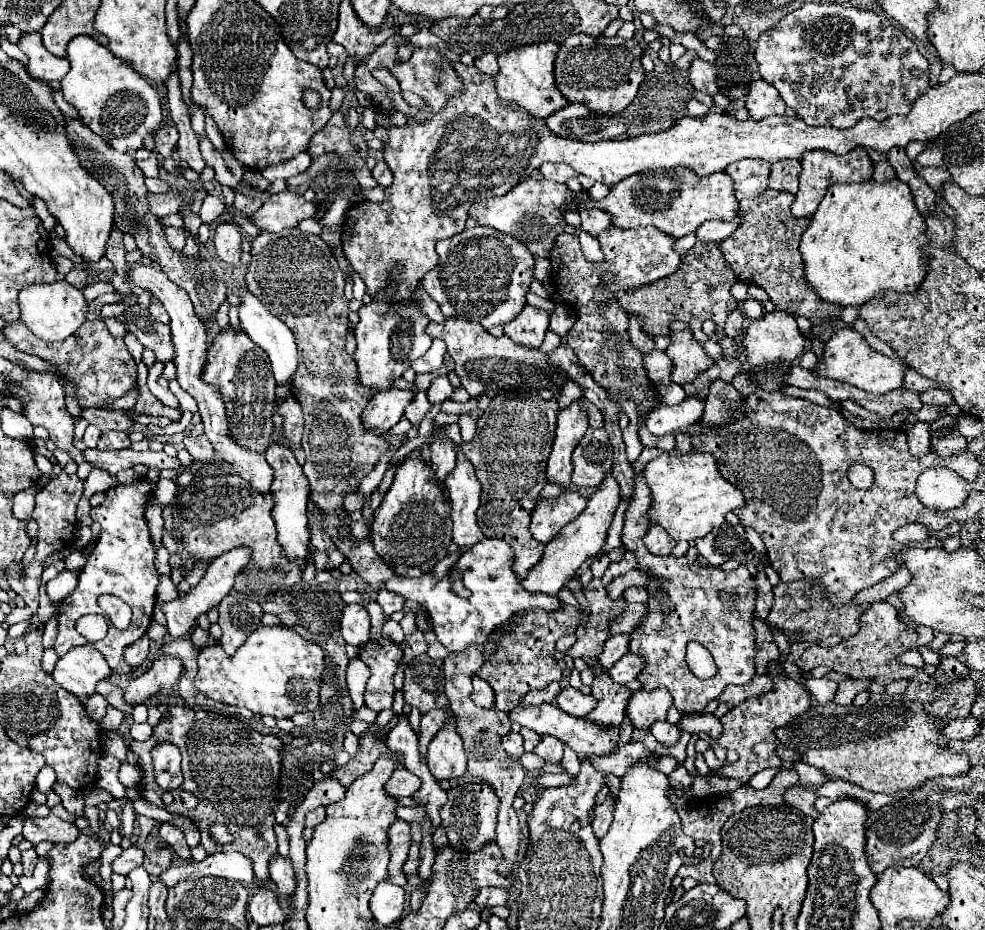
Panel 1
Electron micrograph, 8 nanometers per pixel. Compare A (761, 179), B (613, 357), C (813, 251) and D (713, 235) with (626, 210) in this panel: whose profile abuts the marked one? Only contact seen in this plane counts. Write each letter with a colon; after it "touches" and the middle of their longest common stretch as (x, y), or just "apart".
A: touches (732, 185)
B: touches (644, 226)
C: apart
D: touches (716, 219)

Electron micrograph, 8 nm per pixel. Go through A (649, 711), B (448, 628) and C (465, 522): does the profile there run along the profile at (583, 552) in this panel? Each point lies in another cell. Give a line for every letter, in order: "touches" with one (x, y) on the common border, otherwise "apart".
A: apart
B: touches (535, 593)
C: apart

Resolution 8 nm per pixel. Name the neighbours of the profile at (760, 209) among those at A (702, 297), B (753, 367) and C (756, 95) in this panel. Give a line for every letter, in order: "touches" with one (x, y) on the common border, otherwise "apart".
A: touches (726, 261)
B: touches (785, 311)
C: apart

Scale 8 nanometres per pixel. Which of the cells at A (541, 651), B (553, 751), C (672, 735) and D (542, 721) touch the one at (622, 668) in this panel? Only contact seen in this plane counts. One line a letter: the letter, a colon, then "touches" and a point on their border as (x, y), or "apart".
A: apart
B: apart
C: apart
D: apart

